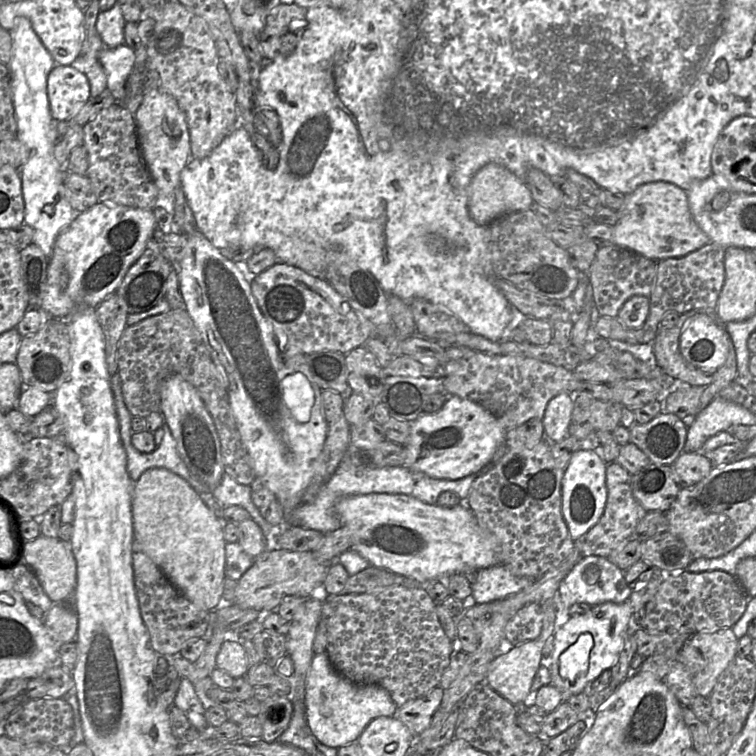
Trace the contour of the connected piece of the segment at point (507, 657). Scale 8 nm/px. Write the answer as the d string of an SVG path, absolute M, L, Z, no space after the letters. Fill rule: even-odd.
M554 603L543 605L544 620L540 635L531 641L513 646L508 652L497 656L489 665L485 682L513 705L523 702L530 690L533 679L541 665L542 650L546 640L555 632L556 610Z

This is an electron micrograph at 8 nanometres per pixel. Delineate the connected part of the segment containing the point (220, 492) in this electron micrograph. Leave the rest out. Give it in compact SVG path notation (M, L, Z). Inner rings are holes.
M224 473L220 483L212 490L214 498L223 506L239 505L245 508L251 518L260 526L266 536L273 525L270 525L260 514L251 499L250 485L243 485Z

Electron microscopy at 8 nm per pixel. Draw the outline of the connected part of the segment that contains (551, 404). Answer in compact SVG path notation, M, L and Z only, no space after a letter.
M562 392L554 396L547 404L542 417L545 434L551 440L558 442L568 436L573 396Z

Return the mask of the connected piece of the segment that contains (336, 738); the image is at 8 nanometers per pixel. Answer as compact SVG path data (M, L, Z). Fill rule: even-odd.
M326 652L313 655L306 678L306 720L312 734L323 744L339 748L357 742L373 719L393 716L397 708L385 688L376 684L353 683L333 669Z

